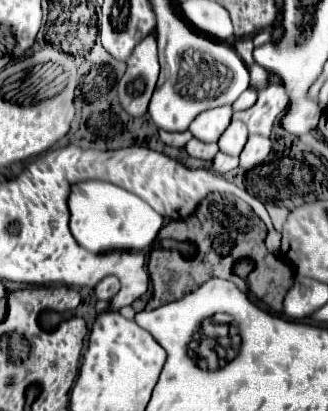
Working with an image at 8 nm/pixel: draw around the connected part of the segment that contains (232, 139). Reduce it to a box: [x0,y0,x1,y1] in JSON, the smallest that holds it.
[217,121,247,155]

